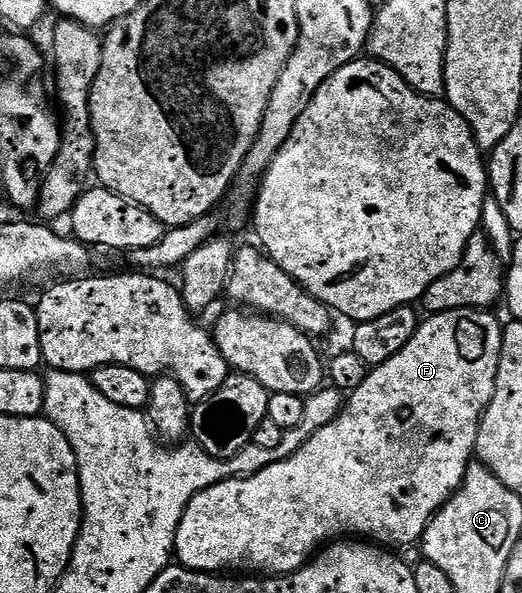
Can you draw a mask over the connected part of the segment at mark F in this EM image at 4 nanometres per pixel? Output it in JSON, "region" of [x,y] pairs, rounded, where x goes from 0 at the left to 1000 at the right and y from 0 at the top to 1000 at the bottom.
{"region":[[[887,521],[885,524],[851,524],[839,531],[824,530],[822,540],[808,543],[801,550],[795,568],[787,568],[787,575],[780,575],[780,582],[764,595],[757,595],[757,602],[749,602],[738,612],[728,612],[724,619],[713,621],[703,636],[703,642],[695,642],[695,649],[688,649],[688,656],[680,656],[665,673],[665,678],[655,685],[651,700],[640,713],[630,713],[619,723],[611,723],[611,730],[598,734],[584,749],[573,755],[554,774],[533,774],[502,786],[498,794],[489,794],[471,799],[467,804],[448,804],[444,808],[429,808],[423,815],[414,815],[410,821],[400,821],[389,831],[381,831],[358,852],[358,858],[351,865],[351,879],[343,879],[343,892],[339,894],[339,921],[335,924],[335,943],[341,951],[368,963],[397,963],[402,966],[498,966],[508,973],[544,973],[571,963],[575,956],[582,956],[586,949],[598,944],[600,938],[609,934],[611,924],[617,919],[628,917],[632,912],[644,911],[646,902],[655,895],[655,904],[661,906],[697,906],[701,911],[713,912],[722,919],[743,919],[747,924],[762,926],[761,922],[776,922],[782,916],[791,916],[812,904],[818,885],[830,877],[837,860],[843,858],[862,838],[866,838],[877,825],[883,823],[883,815],[891,808],[891,799],[898,789],[898,782],[908,779],[910,762],[914,757],[914,732],[918,730],[918,717],[921,705],[929,700],[929,691],[937,688],[941,669],[948,663],[948,649],[952,648],[952,624],[956,622],[956,609],[960,607],[960,583],[964,582],[964,545],[944,533],[946,526],[937,521],[904,524],[902,521]]]}

